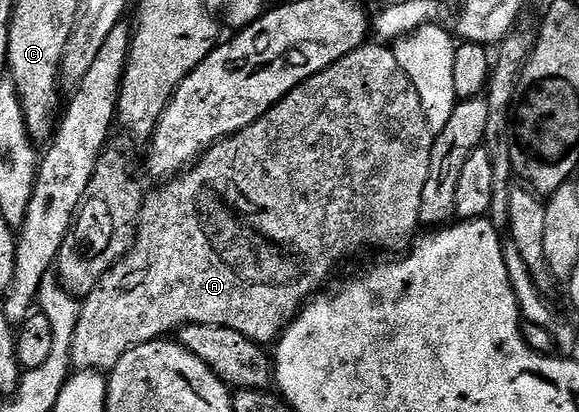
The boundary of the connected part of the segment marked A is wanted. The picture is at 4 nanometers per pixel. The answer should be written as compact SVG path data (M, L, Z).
M365 42L363 47L354 49L314 77L302 81L293 91L286 93L282 101L275 103L261 119L254 121L237 135L221 139L208 148L191 167L169 178L160 185L165 187L158 188L153 195L149 194L144 199L133 247L101 277L94 290L83 296L78 325L72 338L71 362L77 368L107 372L115 367L116 362L131 347L167 336L186 323L205 323L238 329L238 333L250 337L258 344L271 344L280 338L284 328L296 318L305 300L315 296L325 286L323 283L335 273L339 263L346 262L363 247L396 247L415 233L416 227L421 226L422 188L426 186L426 176L430 173L434 133L430 125L426 125L426 113L422 113L418 89L414 89L414 81L406 77L402 65L398 65L395 50L391 46L372 42Z

